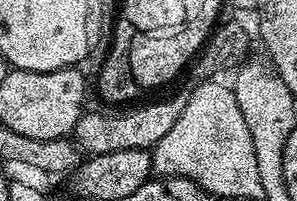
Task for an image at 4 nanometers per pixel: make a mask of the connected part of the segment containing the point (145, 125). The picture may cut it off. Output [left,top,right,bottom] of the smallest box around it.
[74,96,185,156]

